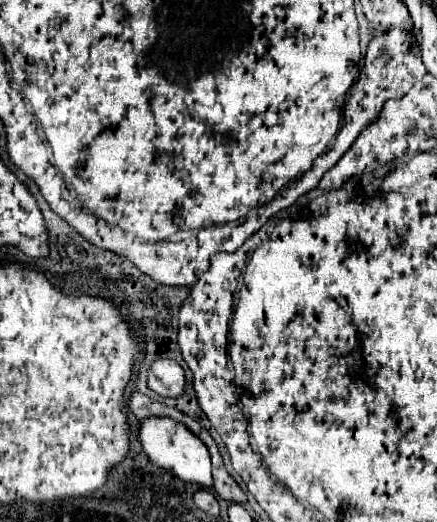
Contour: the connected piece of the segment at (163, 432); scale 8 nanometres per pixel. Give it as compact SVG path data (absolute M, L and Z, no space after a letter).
M143 418L139 426L139 442L143 446L143 452L161 468L171 472L183 482L193 482L201 488L211 490L213 478L211 478L211 458L207 446L185 428L185 424L171 420L171 418Z

